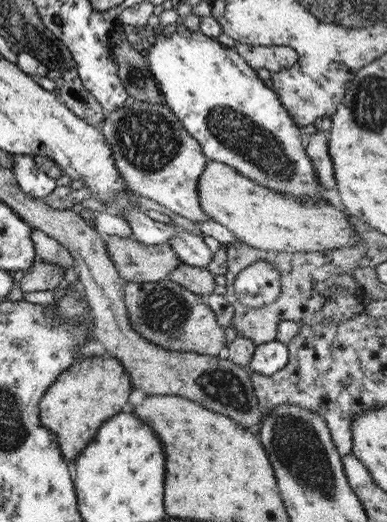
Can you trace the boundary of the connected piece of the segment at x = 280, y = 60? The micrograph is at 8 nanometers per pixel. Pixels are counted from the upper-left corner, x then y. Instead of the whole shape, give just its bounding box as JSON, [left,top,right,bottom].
[235,42,296,73]

